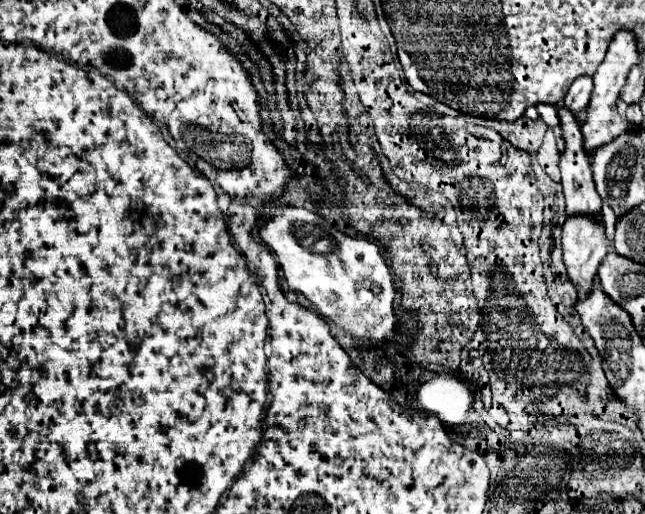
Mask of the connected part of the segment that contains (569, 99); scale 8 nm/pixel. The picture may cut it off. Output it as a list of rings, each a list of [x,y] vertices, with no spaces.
[[[584,75],[584,77],[578,77],[566,97],[564,97],[564,107],[568,107],[568,111],[572,111],[574,115],[584,111],[588,107],[588,99],[590,99],[590,93],[592,93],[592,77]]]

